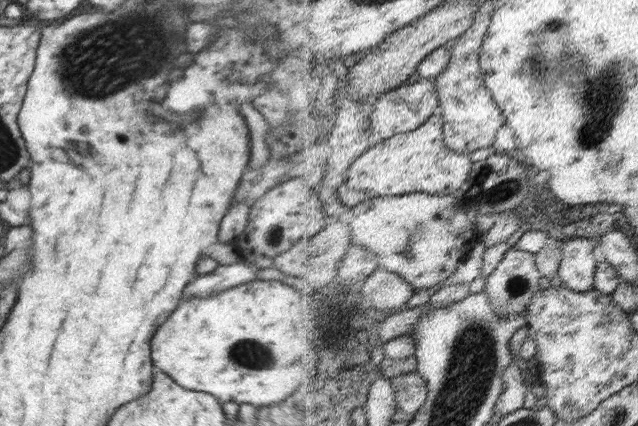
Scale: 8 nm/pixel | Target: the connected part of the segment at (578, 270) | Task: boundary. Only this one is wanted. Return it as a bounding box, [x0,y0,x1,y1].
[560,237,598,292]

